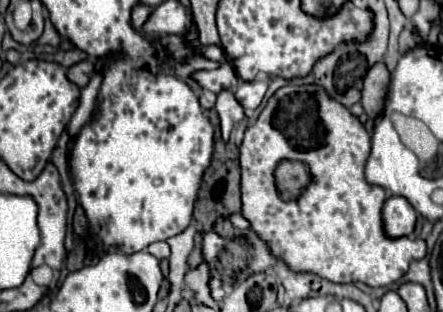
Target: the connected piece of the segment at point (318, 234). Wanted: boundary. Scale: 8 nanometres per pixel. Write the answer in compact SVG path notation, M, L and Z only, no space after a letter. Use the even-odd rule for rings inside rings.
M284 85L280 87L268 101L266 101L266 107L262 109L262 113L258 115L256 123L250 125L244 133L244 141L240 145L240 171L242 171L242 185L240 185L240 191L242 191L242 217L250 223L250 229L268 245L270 253L278 259L282 259L292 271L306 271L306 273L314 273L314 275L320 275L328 281L334 281L334 283L354 283L354 281L362 281L370 287L388 287L392 283L396 283L408 269L408 263L412 259L422 259L426 255L426 243L422 239L410 239L410 237L388 237L386 231L384 231L384 223L382 223L382 205L386 201L386 189L382 189L380 185L370 185L366 179L364 179L364 165L366 165L366 159L370 155L370 135L368 131L364 129L364 125L358 121L358 117L354 117L342 103L338 103L336 99L332 99L324 87L320 85ZM280 161L302 161L308 165L310 169L310 175L314 179L314 183L310 183L306 187L306 195L300 195L296 201L284 201L280 195L278 195L278 189L276 189L276 181L274 181L274 169Z

